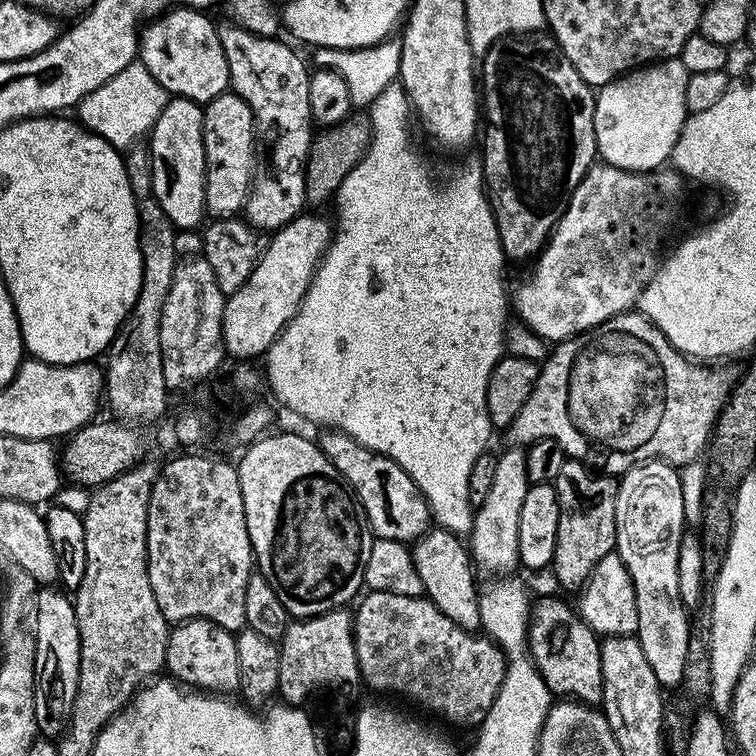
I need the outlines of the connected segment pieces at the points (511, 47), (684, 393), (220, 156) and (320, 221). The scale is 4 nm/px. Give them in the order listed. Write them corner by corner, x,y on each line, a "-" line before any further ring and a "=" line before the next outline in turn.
513,34
496,41
482,56
482,108
486,113
486,128
488,124
482,155
484,190
498,226
502,250
509,261
531,261
540,255
556,223
568,209
578,182
582,182
598,156
594,134
596,92
564,55
552,49
553,37
540,35
544,34
=
633,310
631,312
623,312
620,316
615,316
614,318
610,318
606,322
602,322
598,327
593,328
591,332
587,333
587,335
581,334
578,336
573,336
571,340
565,340
563,342
557,343
555,345
556,353
553,354
552,357
549,358
548,361
543,361
540,377
538,378
538,382
534,386
534,390
530,394
530,398
526,398
526,406
522,406
522,410
518,414
518,418
514,418
514,422
509,424
506,429
506,435
508,435
507,443
512,446
527,446
533,444
536,440
556,440
558,442
558,446
562,446
562,450
564,451
565,457
581,461
588,465
589,468
601,473
607,474
613,478
619,477
621,474
625,472
629,472
631,468
635,466
635,464
644,464
648,460
667,460
669,464
673,466
687,466
693,461
697,459
696,455
699,454
700,451
705,451
706,445
709,443
710,437
715,429
717,417
720,414
720,409
725,402
728,401
728,394
732,391
734,387
734,376
731,376
728,372
715,372
715,367
705,366
703,363
697,362
687,356
684,353
679,352
674,345
670,343
667,338
662,334
662,330
660,328
656,328
652,325
652,321
648,319
647,316
641,314
639,311
=
229,90
203,105
202,142
206,154
206,202
207,215
231,220
239,217
252,189
252,174
256,163
256,124
252,121
250,106
=
301,214
296,216
286,226
271,233
269,242
261,251
258,266
246,278
246,282
232,296
227,297
222,318
221,334
223,336
223,349
229,357
233,356
236,362
252,362
255,356
263,357
268,348
280,337
280,331
296,317
296,311
304,301
306,290
312,281
312,275
332,243
334,224
324,216
308,216

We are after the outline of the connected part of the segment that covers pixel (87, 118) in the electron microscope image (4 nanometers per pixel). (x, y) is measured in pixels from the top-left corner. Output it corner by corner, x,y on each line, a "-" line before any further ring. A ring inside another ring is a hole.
133,62
126,66
126,70
118,70
110,82
102,82
98,90
80,99
78,120
89,132
110,142
110,146
117,150
127,150
151,133
152,127
158,122
158,114
162,114
169,99
169,93
164,91
154,74
150,74
144,64

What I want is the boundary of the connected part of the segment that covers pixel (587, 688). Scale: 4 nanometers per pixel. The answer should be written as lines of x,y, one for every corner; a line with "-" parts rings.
544,596
537,604
535,601
531,605
528,617
528,654
553,697
571,698
593,706
603,701
601,643
598,633
566,601

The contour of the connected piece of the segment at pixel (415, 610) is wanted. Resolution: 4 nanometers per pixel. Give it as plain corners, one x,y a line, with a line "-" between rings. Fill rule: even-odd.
368,592
355,605
352,633
360,679
374,691
401,696
428,712
437,712
444,716
446,723
457,724
460,728
475,729
484,721
486,714
490,714
490,706
494,706
494,698
498,698
498,690
506,674
504,652
487,635
467,632
462,630
462,626
450,622
450,618
446,618
446,614
442,614
431,600
424,596

